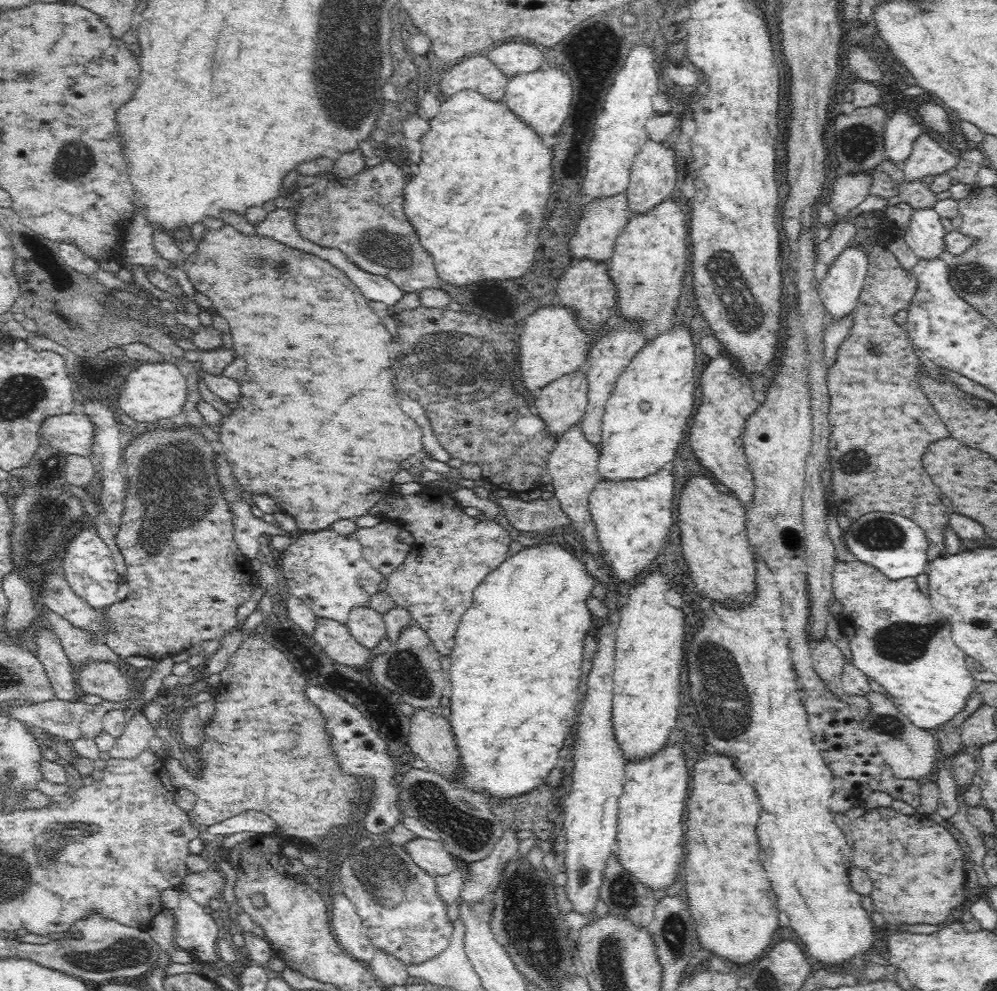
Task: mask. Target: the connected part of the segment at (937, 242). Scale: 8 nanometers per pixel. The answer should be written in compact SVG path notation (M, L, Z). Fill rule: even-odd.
M932 207L914 209L904 232L904 242L920 261L934 260L945 250L945 229Z

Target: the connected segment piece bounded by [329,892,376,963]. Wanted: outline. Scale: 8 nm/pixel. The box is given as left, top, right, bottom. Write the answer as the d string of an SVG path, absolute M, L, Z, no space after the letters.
M341 892L334 898L330 918L331 932L343 950L362 963L368 962L376 949L363 932L355 906Z

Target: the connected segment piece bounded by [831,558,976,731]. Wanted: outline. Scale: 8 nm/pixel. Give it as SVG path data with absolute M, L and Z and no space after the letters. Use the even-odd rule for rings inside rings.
M852 558L838 561L835 564L835 567L833 568L831 590L835 598L838 599L838 602L842 604L842 613L838 617L838 620L846 639L848 639L848 646L850 646L849 664L859 668L868 678L870 678L870 680L872 680L872 682L876 682L876 684L882 686L884 694L890 698L890 702L898 708L898 710L902 711L916 726L918 726L918 728L929 731L943 725L947 720L950 720L963 710L971 693L976 689L975 678L972 677L972 674L966 667L967 655L956 647L956 644L952 641L952 636L950 635L949 622L933 608L929 596L926 596L924 592L918 589L915 577L892 580L891 578L886 577L885 574L875 566L872 566L867 562L862 562L857 558Z

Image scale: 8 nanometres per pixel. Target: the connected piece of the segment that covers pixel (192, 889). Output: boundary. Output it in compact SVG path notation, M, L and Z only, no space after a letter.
M212 867L197 873L186 873L182 884L194 903L206 906L212 898L221 896L222 888L226 886L224 878L224 872Z

